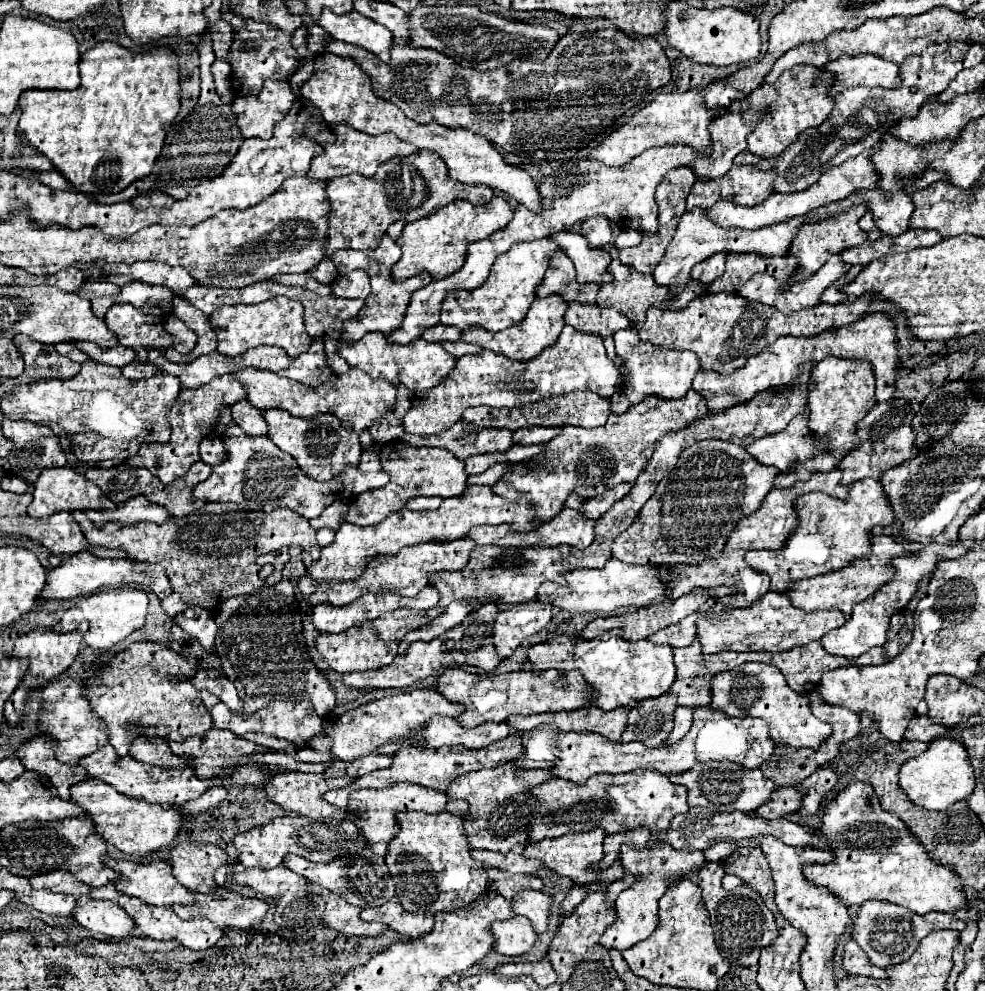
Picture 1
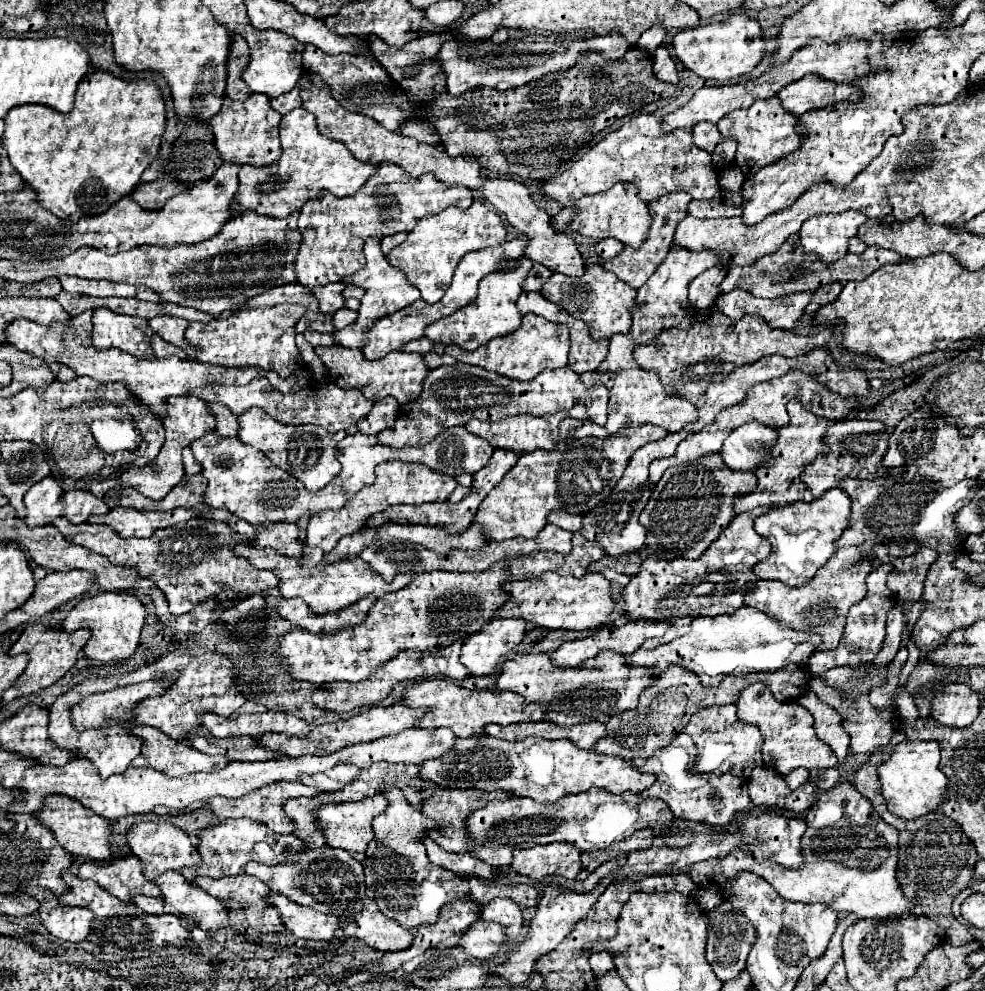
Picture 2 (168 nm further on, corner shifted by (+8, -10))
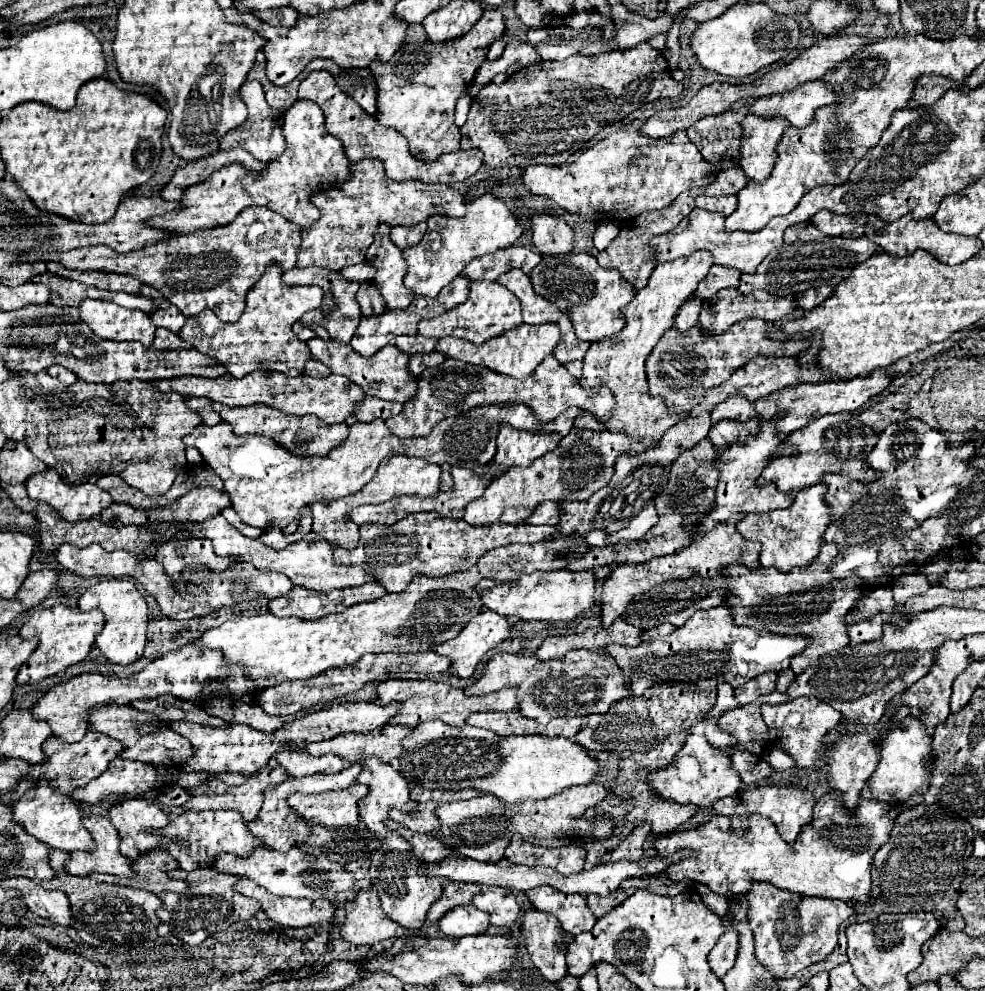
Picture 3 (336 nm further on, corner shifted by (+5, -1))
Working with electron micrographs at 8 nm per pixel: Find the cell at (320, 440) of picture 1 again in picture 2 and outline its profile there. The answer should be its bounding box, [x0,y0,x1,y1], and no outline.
[238,408,346,492]

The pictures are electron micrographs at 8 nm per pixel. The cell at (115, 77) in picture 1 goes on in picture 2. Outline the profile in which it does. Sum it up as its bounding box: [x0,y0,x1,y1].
[2,70,166,222]

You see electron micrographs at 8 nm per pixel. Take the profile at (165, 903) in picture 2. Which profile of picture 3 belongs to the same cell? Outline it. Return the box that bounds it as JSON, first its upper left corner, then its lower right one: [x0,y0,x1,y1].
[111,849,189,895]

